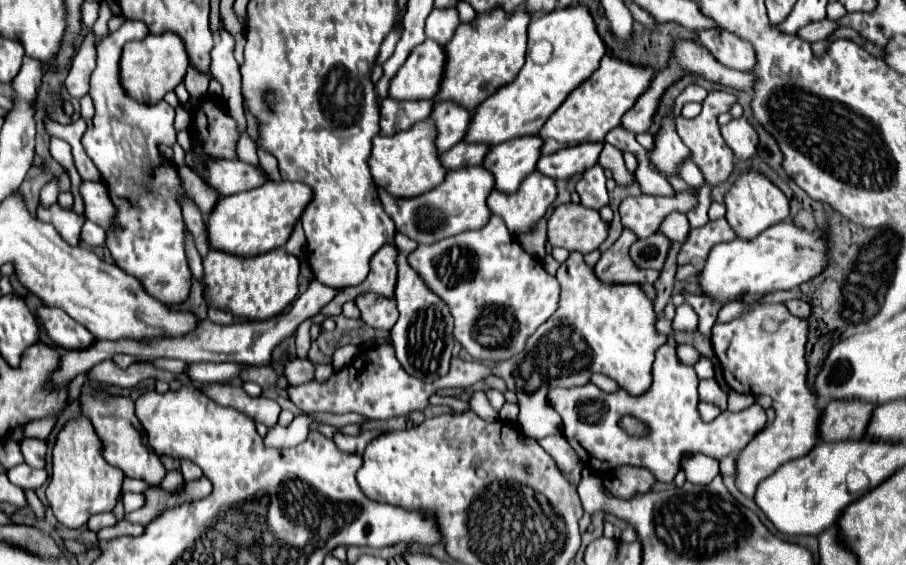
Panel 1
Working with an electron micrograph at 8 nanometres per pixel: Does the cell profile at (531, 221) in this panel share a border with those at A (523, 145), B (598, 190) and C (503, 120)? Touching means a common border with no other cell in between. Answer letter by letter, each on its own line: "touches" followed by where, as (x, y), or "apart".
A: touches (517, 188)
B: apart
C: apart

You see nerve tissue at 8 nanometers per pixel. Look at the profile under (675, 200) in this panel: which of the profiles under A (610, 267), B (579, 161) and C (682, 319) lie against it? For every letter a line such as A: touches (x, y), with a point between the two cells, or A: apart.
A: touches (632, 230)
B: apart
C: apart

